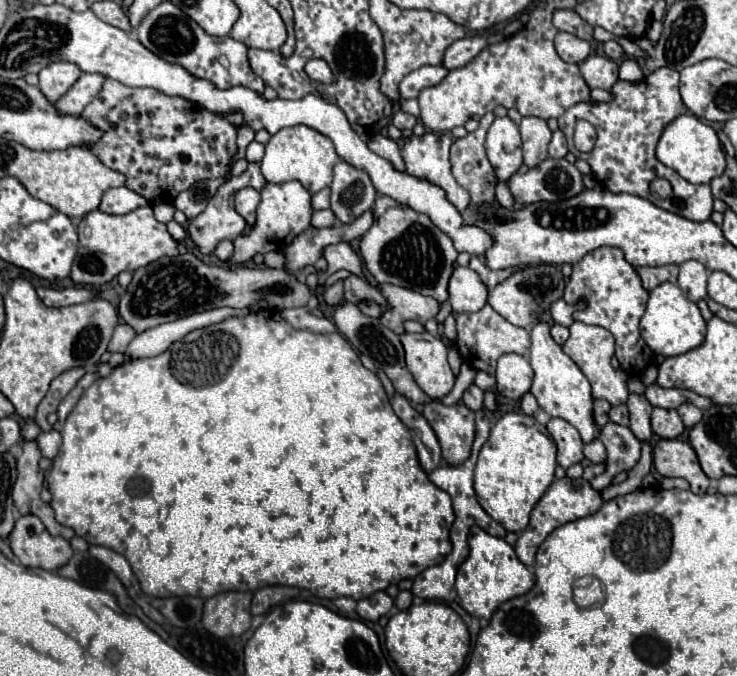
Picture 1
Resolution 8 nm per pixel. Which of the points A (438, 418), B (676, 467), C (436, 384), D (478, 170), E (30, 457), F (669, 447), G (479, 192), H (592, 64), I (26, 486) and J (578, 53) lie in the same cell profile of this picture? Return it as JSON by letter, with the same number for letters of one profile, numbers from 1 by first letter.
{"A":1,"B":2,"C":3,"D":4,"E":5,"F":2,"G":4,"H":6,"I":5,"J":7}

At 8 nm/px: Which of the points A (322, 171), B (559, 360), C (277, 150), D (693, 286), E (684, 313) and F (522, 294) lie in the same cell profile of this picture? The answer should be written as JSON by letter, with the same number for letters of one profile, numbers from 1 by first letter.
{"A":1,"B":2,"C":1,"D":3,"E":4,"F":5}

